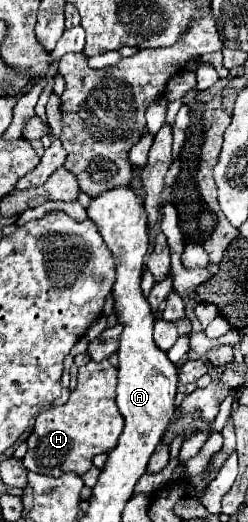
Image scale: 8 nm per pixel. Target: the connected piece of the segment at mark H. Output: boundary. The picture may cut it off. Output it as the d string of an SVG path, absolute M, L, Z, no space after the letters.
M102 360L100 364L88 362L78 370L78 386L70 392L64 406L50 406L38 414L32 434L28 436L28 452L24 464L28 470L48 476L62 476L64 472L84 474L92 468L92 458L110 452L118 444L124 428L124 418L116 406L116 368Z

